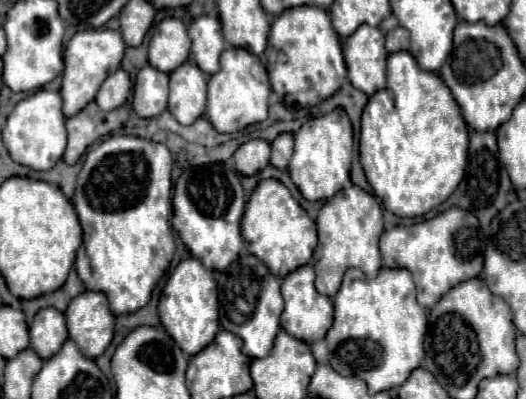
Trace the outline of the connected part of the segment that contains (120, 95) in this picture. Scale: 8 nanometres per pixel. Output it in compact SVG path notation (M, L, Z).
M119 68L111 76L107 76L107 80L101 84L95 102L105 112L115 110L115 108L125 104L125 100L129 96L129 90L131 90L131 78L123 68Z

